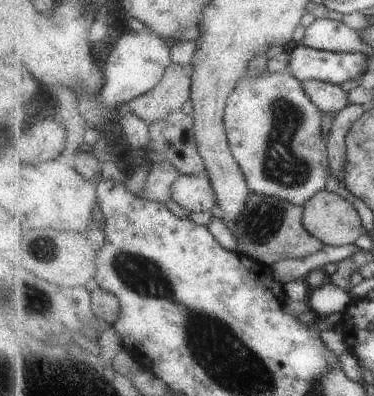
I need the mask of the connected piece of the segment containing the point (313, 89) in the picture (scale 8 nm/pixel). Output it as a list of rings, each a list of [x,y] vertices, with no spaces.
[[[309,79],[303,81],[310,97],[325,112],[341,112],[346,106],[352,105],[350,92],[337,83]]]

